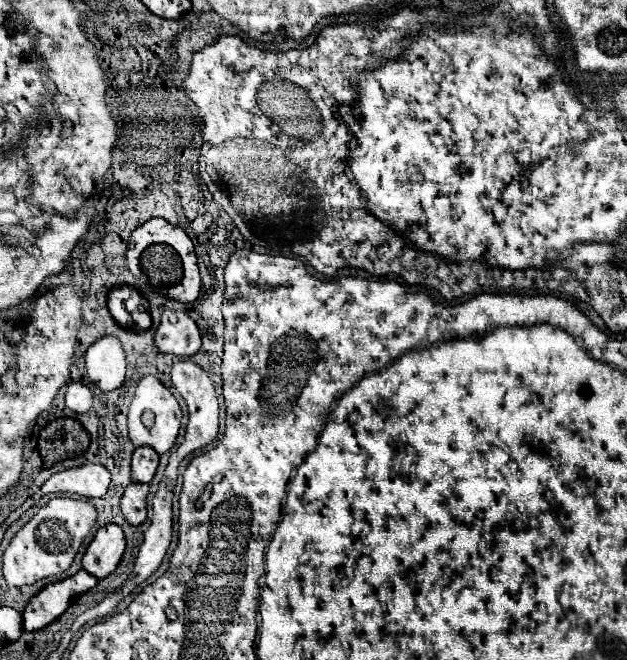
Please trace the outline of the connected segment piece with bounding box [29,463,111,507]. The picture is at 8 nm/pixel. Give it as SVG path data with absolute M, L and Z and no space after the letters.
M87 463L81 467L73 467L67 469L63 473L53 475L31 499L29 499L29 507L37 503L37 499L41 499L47 493L73 493L73 495L81 495L87 499L93 497L103 497L109 489L111 477L109 471L99 465L99 463Z

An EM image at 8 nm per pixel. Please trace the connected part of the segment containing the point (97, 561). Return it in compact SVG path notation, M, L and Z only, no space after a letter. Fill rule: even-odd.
M103 525L97 529L93 541L87 547L83 557L83 569L95 575L97 579L113 573L125 553L125 535L119 525Z

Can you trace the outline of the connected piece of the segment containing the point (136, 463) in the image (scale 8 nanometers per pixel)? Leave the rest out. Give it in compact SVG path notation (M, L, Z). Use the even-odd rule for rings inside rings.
M147 445L135 449L133 461L131 461L133 481L137 481L137 483L151 483L157 467L159 467L159 455L157 455L155 449L151 449Z

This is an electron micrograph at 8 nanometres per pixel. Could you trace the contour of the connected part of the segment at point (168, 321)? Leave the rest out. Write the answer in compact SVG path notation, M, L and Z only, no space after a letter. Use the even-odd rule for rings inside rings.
M165 309L161 315L161 323L155 331L155 345L161 353L191 357L201 349L201 335L189 315Z

